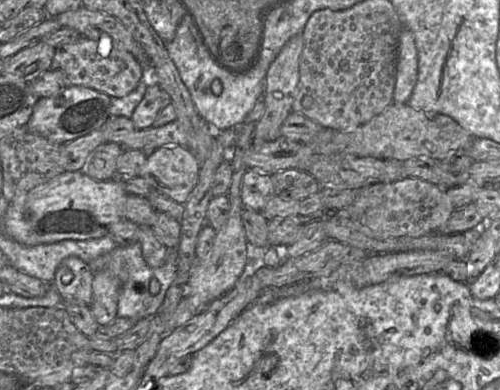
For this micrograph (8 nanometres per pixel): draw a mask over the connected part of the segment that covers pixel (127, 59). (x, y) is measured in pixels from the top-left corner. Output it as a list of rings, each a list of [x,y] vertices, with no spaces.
[[[107,34],[98,40],[81,37],[74,43],[57,47],[51,69],[62,71],[67,77],[68,86],[91,88],[111,98],[121,98],[131,93],[143,76],[140,63]]]

